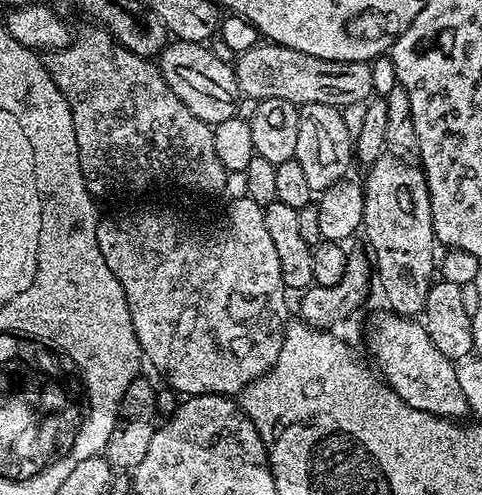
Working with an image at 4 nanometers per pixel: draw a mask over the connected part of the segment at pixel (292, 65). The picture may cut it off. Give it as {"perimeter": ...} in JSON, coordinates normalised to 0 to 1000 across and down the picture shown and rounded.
{"perimeter":[[[537,87],[492,109],[483,135],[496,190],[504,198],[527,196],[529,206],[598,200],[598,208],[614,214],[680,208],[707,216],[753,208],[776,188],[772,139],[761,125],[664,119],[656,111],[566,87]]]}

